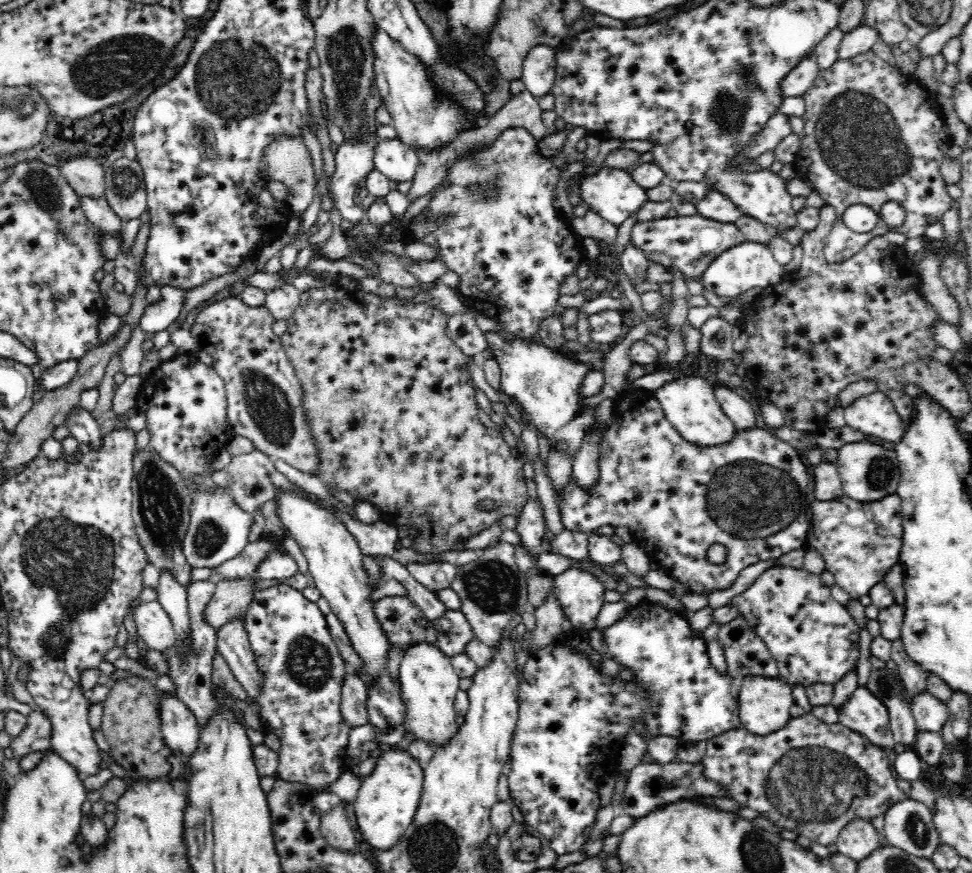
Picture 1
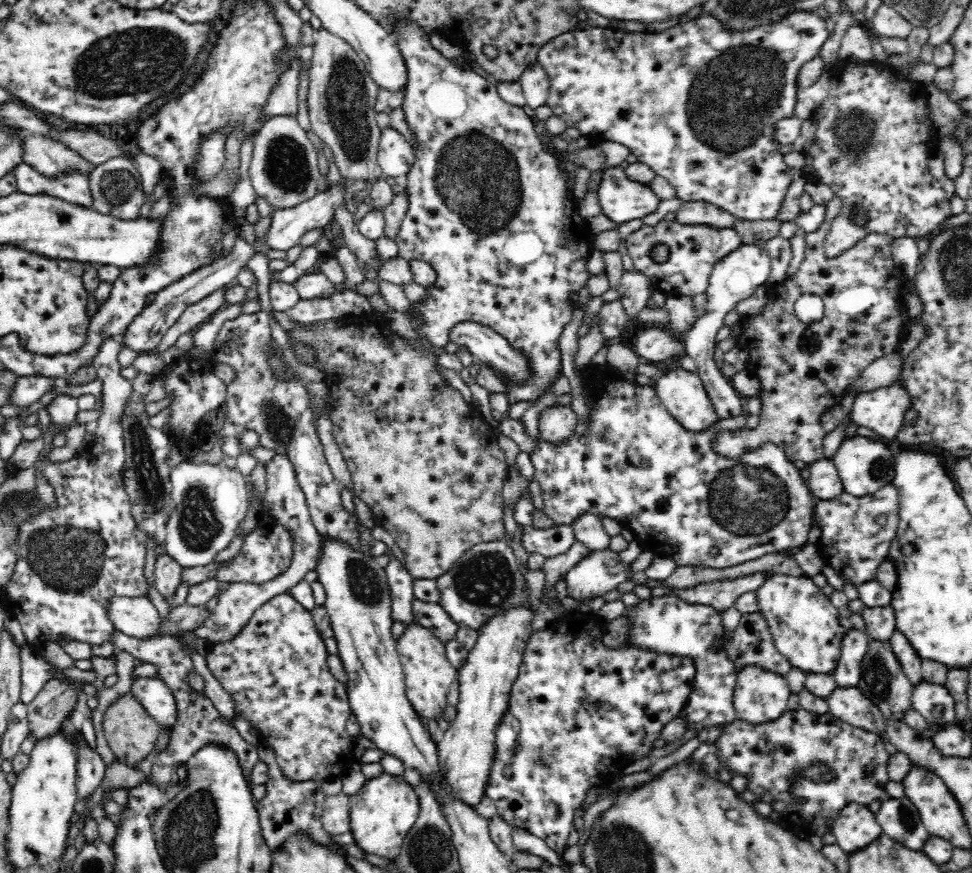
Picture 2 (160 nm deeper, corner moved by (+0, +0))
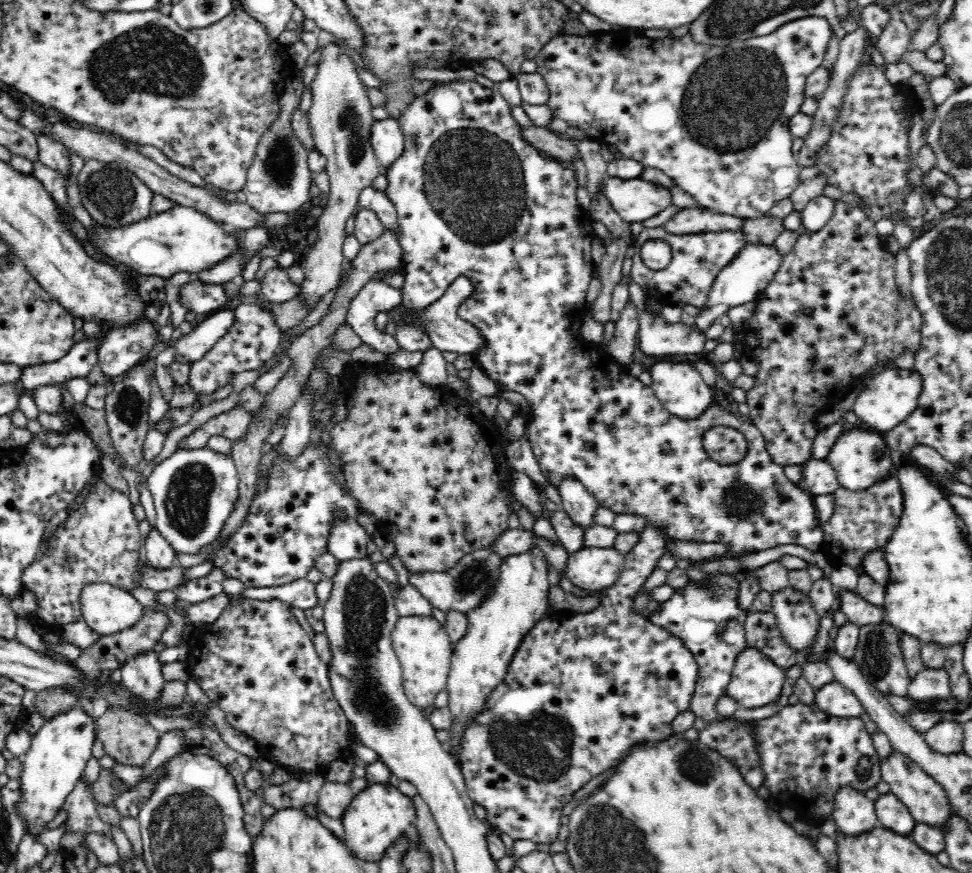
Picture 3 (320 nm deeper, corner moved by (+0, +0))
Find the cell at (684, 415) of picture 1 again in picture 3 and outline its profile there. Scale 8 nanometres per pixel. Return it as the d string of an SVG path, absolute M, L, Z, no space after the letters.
M656 358L653 363L650 362L648 372L652 377L650 387L652 387L654 395L674 416L692 420L696 416L700 416L713 403L713 389L704 383L694 364L689 361L672 362Z

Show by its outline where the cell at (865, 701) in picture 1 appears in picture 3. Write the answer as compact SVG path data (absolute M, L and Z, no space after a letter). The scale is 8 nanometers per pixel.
M835 681L816 689L814 705L820 711L835 717L856 718L864 714L864 707L858 698L848 688Z

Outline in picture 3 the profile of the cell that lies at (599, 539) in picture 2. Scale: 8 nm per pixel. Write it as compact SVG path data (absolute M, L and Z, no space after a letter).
M564 476L556 488L562 500L562 510L566 511L571 519L584 529L595 524L594 512L598 508L598 501L588 489L573 476Z

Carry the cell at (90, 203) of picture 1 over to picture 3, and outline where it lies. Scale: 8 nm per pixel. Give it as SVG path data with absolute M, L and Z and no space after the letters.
M50 131L34 133L37 139L38 160L46 166L59 170L65 178L70 178L70 158L66 146L58 141Z

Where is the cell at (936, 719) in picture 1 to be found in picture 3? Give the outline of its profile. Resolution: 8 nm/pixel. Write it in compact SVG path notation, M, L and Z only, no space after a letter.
M928 668L915 674L908 686L908 695L920 702L936 702L936 700L948 700L951 698L949 686L950 676L948 671L942 668Z

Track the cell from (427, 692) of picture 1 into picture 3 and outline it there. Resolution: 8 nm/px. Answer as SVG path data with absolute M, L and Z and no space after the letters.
M402 616L392 630L391 641L402 667L404 693L412 704L427 712L436 695L447 688L453 642L445 626L433 616Z

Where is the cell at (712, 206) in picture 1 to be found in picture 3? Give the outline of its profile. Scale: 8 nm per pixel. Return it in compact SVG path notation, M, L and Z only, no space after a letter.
M682 209L662 227L673 235L685 235L700 232L740 231L745 219L736 216L715 213L708 209Z

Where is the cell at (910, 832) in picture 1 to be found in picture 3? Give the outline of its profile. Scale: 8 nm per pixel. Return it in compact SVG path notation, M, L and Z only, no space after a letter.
M891 792L881 794L874 800L879 825L901 835L910 836L917 824L908 807Z

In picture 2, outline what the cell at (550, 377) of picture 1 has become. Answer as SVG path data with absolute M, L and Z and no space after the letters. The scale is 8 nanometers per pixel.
M462 321L448 332L450 348L466 348L476 360L493 369L499 369L509 376L509 380L522 382L528 376L526 355L513 350L506 339L490 327Z

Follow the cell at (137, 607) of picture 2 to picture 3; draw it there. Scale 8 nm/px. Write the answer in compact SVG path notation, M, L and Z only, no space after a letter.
M106 582L84 584L78 601L82 621L101 635L134 627L145 613L134 596Z

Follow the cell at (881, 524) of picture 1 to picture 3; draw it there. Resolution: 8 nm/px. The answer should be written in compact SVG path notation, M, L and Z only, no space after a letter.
M895 475L884 479L870 488L850 491L838 487L834 492L834 511L831 517L822 522L824 544L820 550L832 567L840 564L859 569L865 553L881 549L899 524L904 508L904 497L900 481Z

